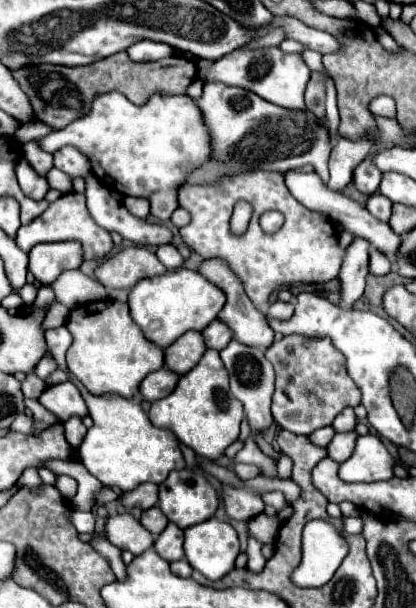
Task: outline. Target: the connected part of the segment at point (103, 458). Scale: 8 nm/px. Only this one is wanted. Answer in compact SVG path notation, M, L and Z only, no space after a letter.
M80 382L76 384L82 390L88 414L94 420L94 426L86 432L82 444L78 446L78 454L82 464L90 470L90 474L104 486L134 490L138 484L144 482L160 484L168 478L172 470L186 468L178 438L174 438L170 430L156 428L138 402L132 402L118 394L92 396L88 390L80 386Z

